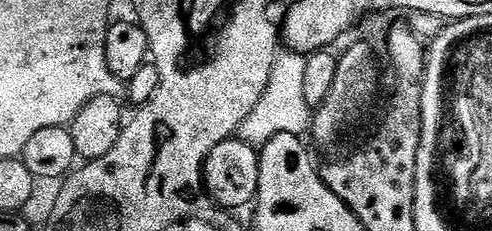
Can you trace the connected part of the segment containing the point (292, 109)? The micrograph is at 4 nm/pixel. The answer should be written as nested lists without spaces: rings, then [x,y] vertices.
[[[279,51],[276,63],[272,66],[272,78],[268,78],[268,90],[264,90],[260,102],[241,124],[238,131],[239,139],[261,148],[280,133],[302,136],[309,131],[312,124],[312,109],[304,98],[306,71],[306,56],[303,53]]]

